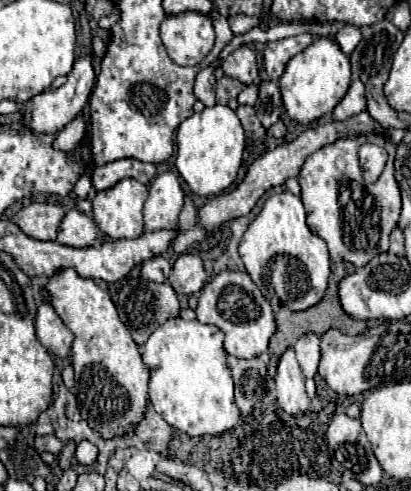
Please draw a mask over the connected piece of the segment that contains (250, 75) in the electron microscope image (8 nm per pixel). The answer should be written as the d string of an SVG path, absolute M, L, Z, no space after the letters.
M240 46L228 58L222 66L226 76L238 78L242 84L252 84L258 80L258 66L256 66L256 54L248 46Z

